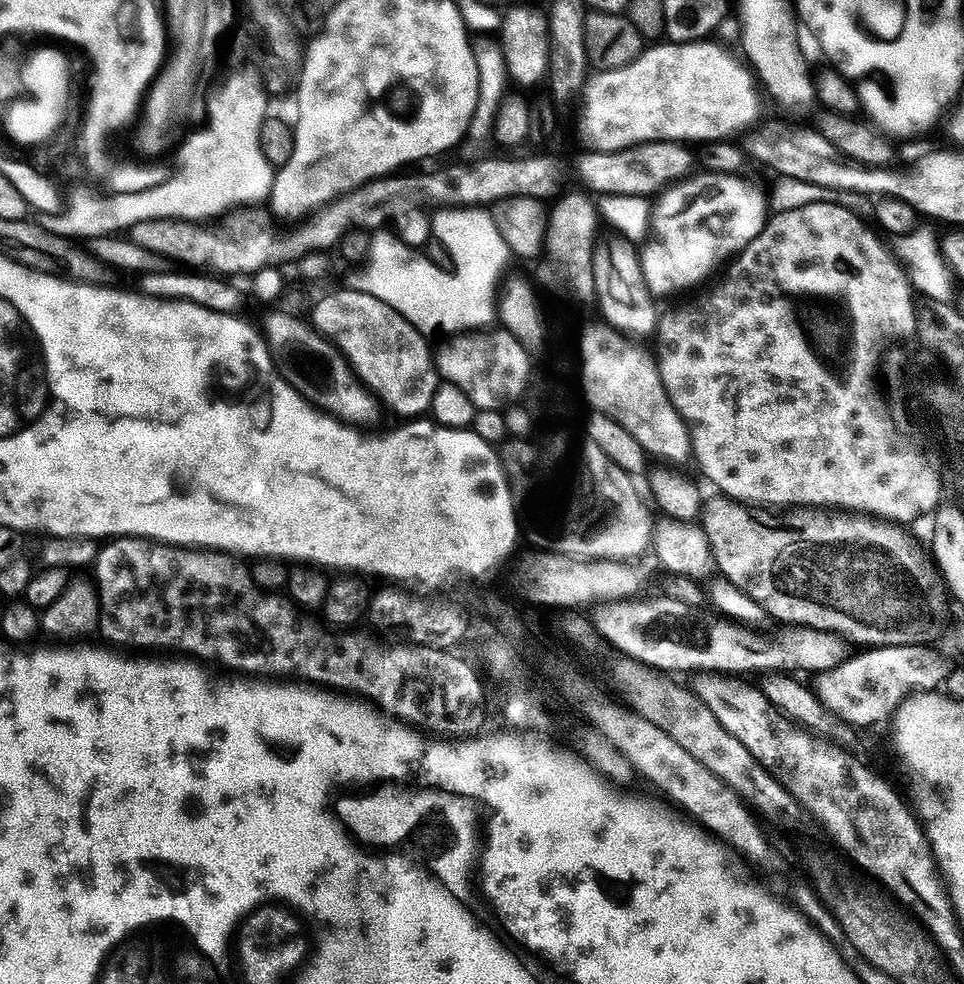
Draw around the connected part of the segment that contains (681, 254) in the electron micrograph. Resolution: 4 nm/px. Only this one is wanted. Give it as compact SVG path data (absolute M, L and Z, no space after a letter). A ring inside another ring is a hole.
M703 171L677 180L659 193L660 205L654 208L648 249L639 257L645 281L656 298L706 279L716 267L719 269L729 257L741 252L765 226L763 191L760 193L750 181L743 180L743 175Z

